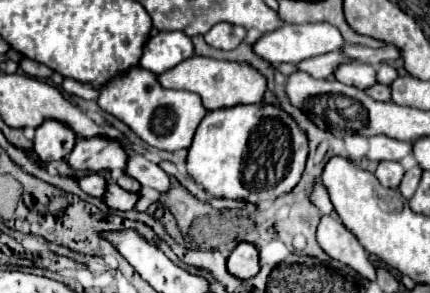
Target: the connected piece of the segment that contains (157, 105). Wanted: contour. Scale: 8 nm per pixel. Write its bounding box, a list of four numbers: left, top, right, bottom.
[97,66,207,150]

